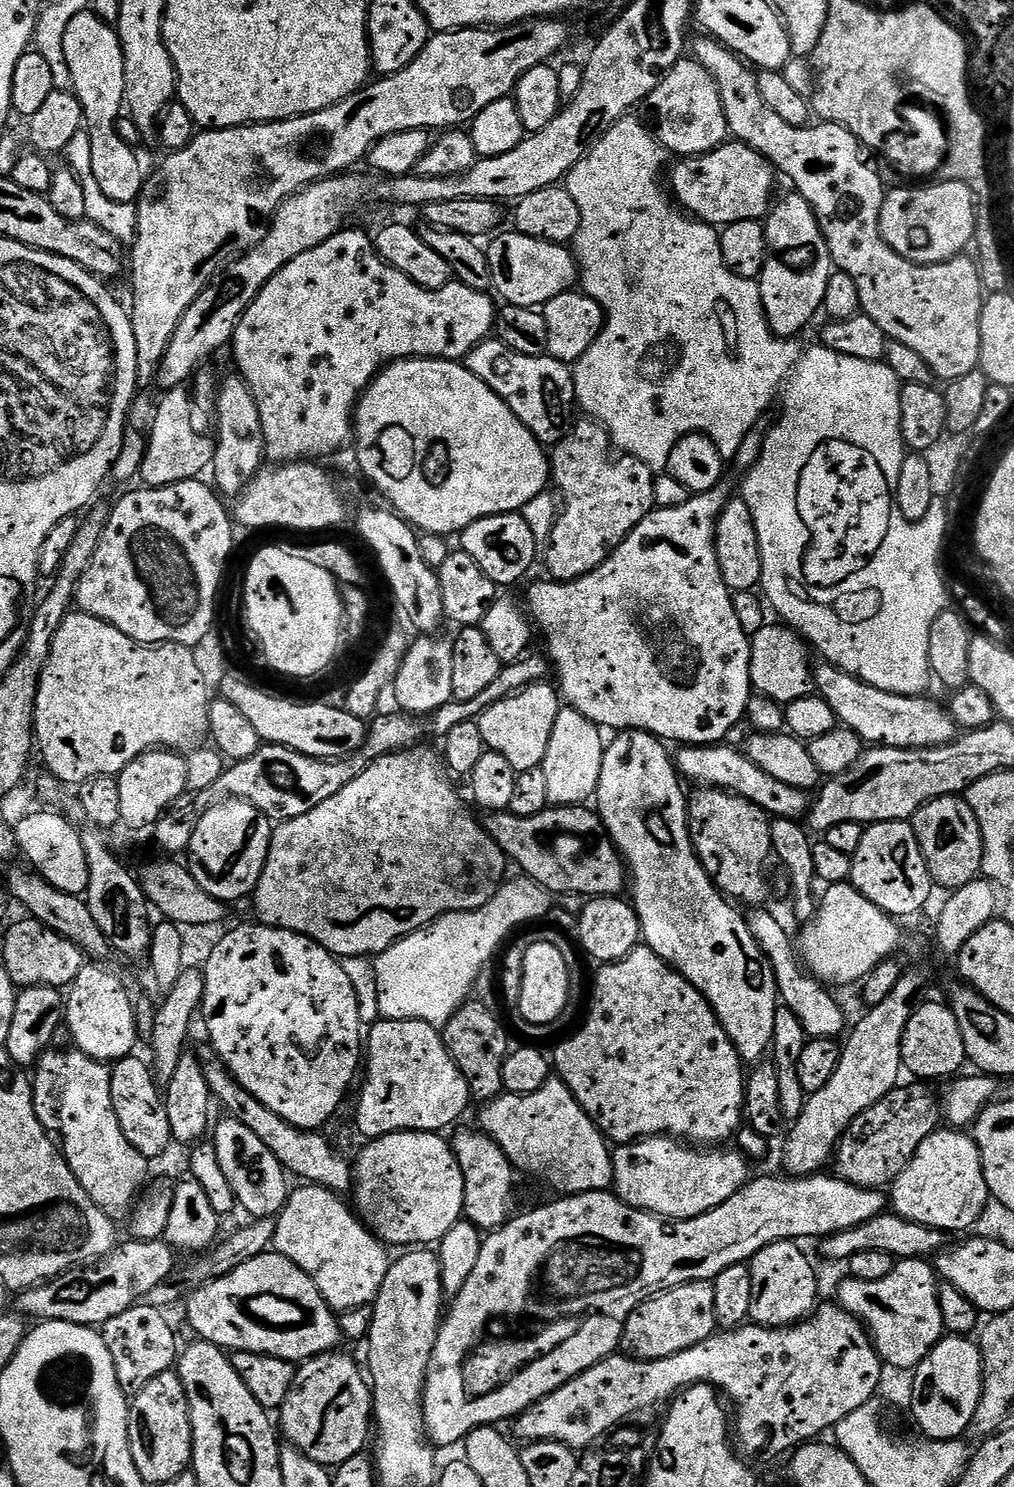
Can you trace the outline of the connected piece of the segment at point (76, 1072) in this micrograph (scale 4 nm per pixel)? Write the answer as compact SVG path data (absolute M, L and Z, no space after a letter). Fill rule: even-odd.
M79 1050L56 1051L45 1052L34 1065L32 1097L38 1122L42 1122L42 1126L47 1128L49 1133L57 1137L64 1136L64 1144L62 1140L64 1159L67 1160L80 1185L90 1194L91 1200L114 1222L127 1221L135 1200L149 1179L149 1161L121 1130L121 1123L118 1122L117 1112L112 1104L112 1068L106 1066L105 1061L90 1058Z

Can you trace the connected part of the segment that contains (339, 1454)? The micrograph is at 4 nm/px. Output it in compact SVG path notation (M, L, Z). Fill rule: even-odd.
M344 1350L323 1352L312 1360L303 1361L297 1367L294 1386L290 1386L286 1402L278 1409L278 1424L282 1432L284 1427L289 1438L287 1441L310 1458L314 1458L314 1462L325 1466L339 1466L365 1451L364 1443L368 1440L368 1431L371 1433L374 1428L373 1389L362 1368L361 1372L355 1358L347 1356Z

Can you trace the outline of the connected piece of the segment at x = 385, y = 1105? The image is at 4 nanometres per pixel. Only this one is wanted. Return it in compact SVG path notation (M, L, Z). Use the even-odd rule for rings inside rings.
M379 1019L366 1036L365 1082L359 1089L360 1105L354 1108L356 1126L361 1137L375 1138L395 1132L434 1132L443 1133L464 1111L472 1100L462 1070L444 1045L441 1029L417 1020Z

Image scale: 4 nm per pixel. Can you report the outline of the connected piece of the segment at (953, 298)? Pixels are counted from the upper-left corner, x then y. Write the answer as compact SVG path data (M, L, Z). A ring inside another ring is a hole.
M707 34L701 37L701 40L691 41L690 52L712 75L718 86L729 133L739 143L749 144L755 152L766 157L777 173L784 175L785 172L796 187L793 189L802 198L806 198L806 202L810 202L828 243L833 265L839 271L850 274L850 278L854 278L854 286L858 286L863 315L878 322L889 341L905 344L910 346L910 350L922 354L922 358L926 358L926 362L934 370L937 381L961 379L976 370L980 363L982 346L980 315L986 299L986 289L980 280L979 263L973 257L972 261L968 254L961 254L941 264L915 264L913 260L899 256L884 241L884 235L880 232L880 211L884 205L886 187L880 181L879 174L864 161L865 153L860 139L850 130L827 122L816 122L816 125L813 123L802 128L790 126L783 118L778 118L778 114L774 114L770 106L766 106L766 98L762 98L760 93L757 73L720 41L713 40Z

